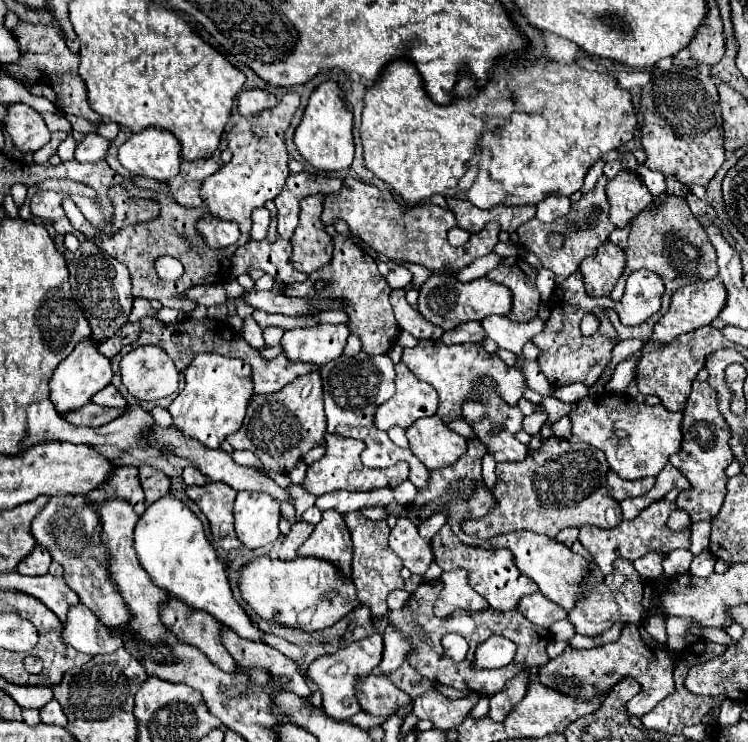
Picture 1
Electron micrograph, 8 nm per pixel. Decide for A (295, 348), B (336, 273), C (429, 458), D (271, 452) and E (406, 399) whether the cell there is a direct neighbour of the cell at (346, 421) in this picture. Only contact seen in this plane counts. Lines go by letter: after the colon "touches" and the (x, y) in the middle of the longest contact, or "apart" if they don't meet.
A: touches (332, 360)
B: touches (374, 354)
C: touches (419, 459)
D: touches (323, 400)
E: touches (384, 402)

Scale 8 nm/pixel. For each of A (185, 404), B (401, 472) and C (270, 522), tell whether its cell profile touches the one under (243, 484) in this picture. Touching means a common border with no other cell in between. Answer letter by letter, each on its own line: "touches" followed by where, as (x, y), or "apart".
A: touches (193, 437)
B: touches (309, 492)
C: touches (260, 492)

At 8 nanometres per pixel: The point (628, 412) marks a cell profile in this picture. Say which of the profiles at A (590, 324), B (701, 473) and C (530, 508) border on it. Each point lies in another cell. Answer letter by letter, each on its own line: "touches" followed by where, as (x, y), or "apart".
A: apart
B: touches (681, 438)
C: touches (593, 446)

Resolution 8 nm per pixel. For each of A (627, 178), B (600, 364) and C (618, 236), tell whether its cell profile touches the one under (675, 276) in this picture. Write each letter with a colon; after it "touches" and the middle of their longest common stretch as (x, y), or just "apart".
A: touches (640, 212)
B: touches (615, 330)
C: touches (628, 237)

